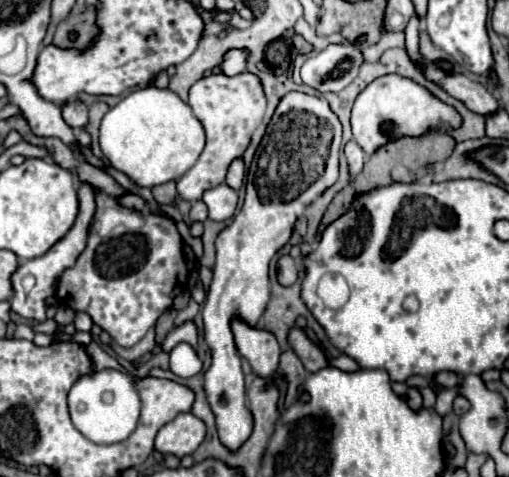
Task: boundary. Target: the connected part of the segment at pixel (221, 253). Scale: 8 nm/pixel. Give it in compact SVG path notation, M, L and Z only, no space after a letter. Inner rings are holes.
M289 92L281 98L277 110L281 112L269 122L265 138L251 162L245 204L233 218L233 224L217 236L213 282L203 304L205 340L213 352L213 364L205 372L205 392L217 416L219 438L229 450L237 450L253 430L251 412L245 406L245 378L229 322L233 316L249 324L259 322L269 302L267 270L271 258L289 242L299 214L339 178L341 122L327 102L303 92ZM327 166L329 174L325 174Z

